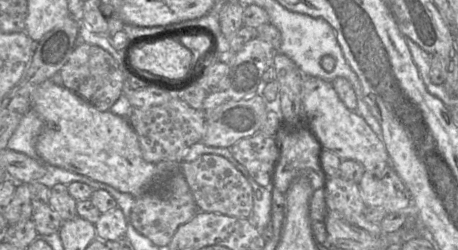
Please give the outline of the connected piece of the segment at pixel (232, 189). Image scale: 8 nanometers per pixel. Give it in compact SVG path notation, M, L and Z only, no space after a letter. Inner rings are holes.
M203 154L194 161L183 161L180 171L185 176L200 211L250 219L253 209L252 187L229 160L217 154Z

